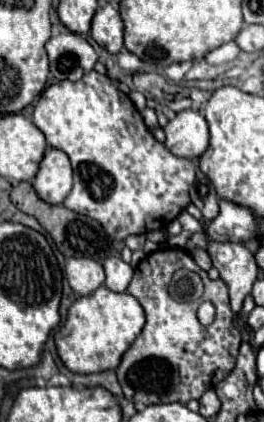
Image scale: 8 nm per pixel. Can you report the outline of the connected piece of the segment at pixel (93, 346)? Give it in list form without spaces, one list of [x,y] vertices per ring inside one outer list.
[[[98,287],[92,295],[78,297],[72,303],[66,323],[54,333],[54,343],[58,357],[72,373],[100,373],[120,365],[122,355],[140,335],[142,327],[144,309],[132,295],[108,291],[108,287]]]

